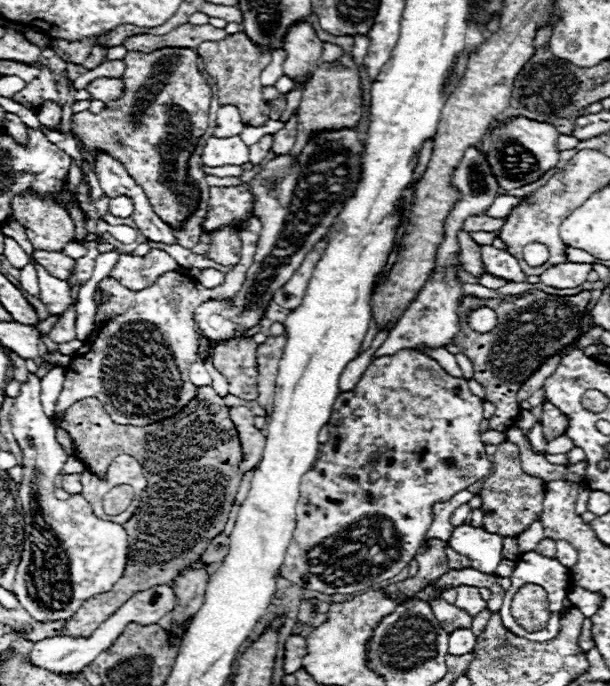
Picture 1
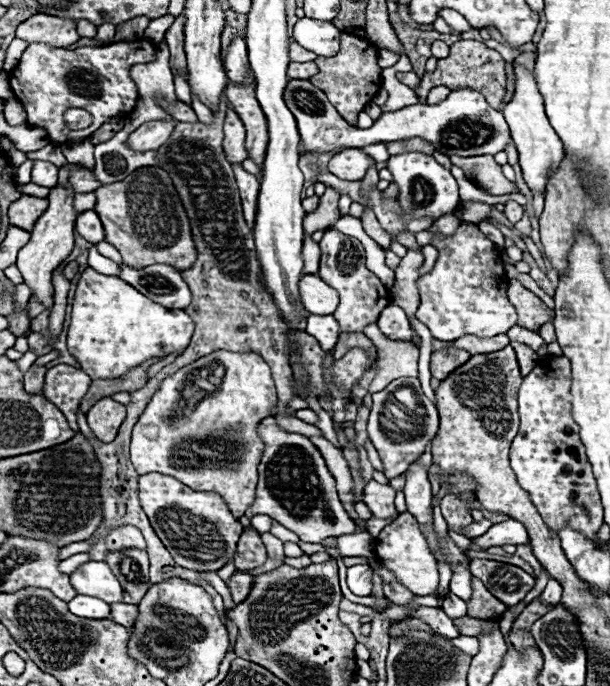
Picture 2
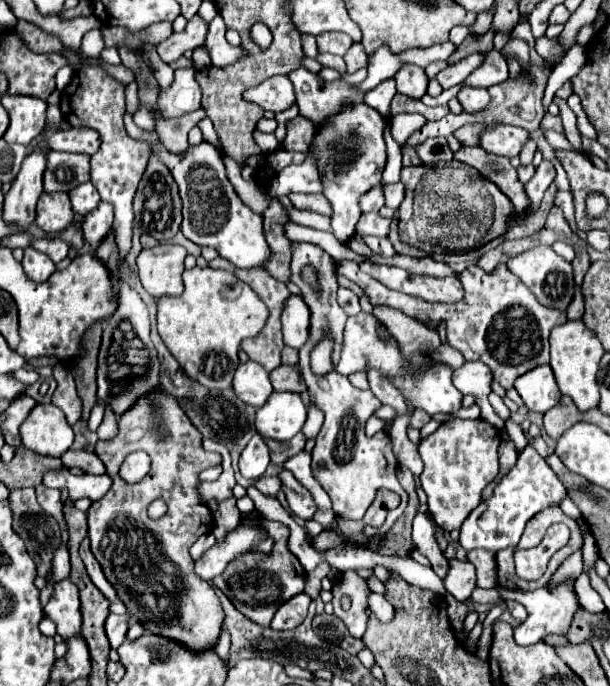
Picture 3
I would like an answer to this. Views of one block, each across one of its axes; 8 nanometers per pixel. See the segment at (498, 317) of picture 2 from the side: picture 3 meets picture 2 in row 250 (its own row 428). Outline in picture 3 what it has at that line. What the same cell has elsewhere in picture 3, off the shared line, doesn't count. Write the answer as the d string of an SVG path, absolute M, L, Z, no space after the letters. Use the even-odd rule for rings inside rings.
M480 418L448 420L420 442L420 456L424 462L420 482L428 496L428 508L442 530L450 532L460 528L468 514L480 504L482 490L498 474L498 444L500 432Z

